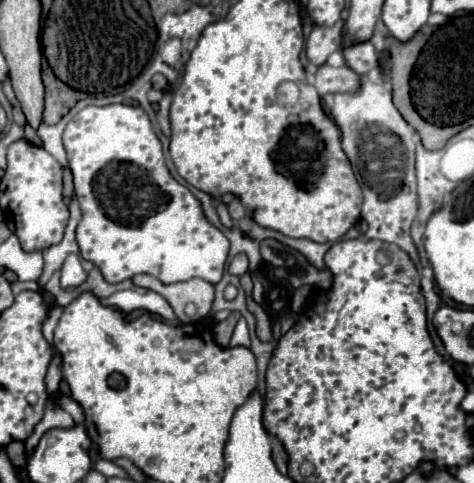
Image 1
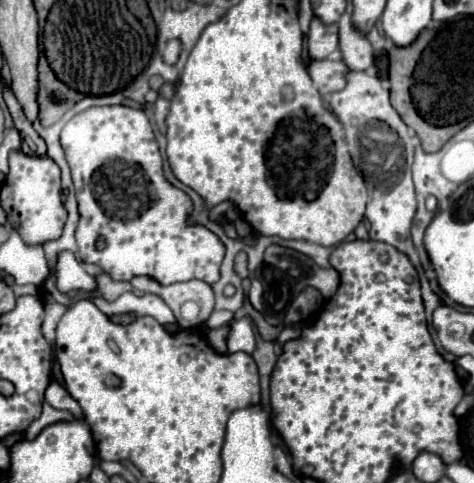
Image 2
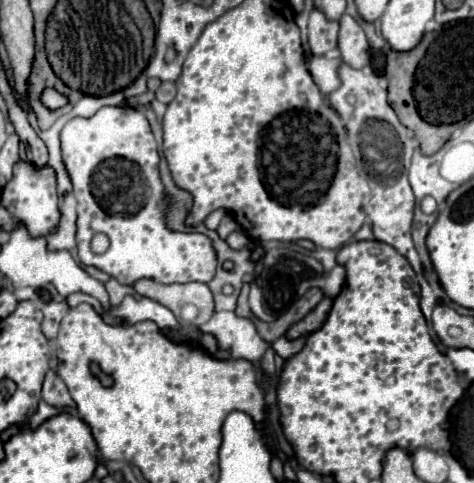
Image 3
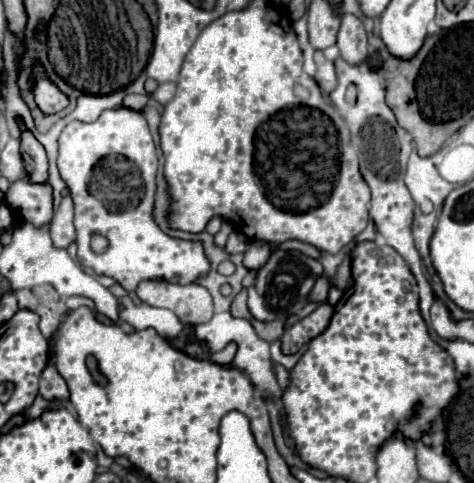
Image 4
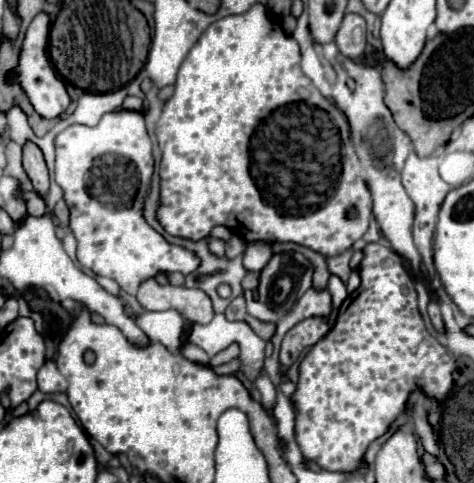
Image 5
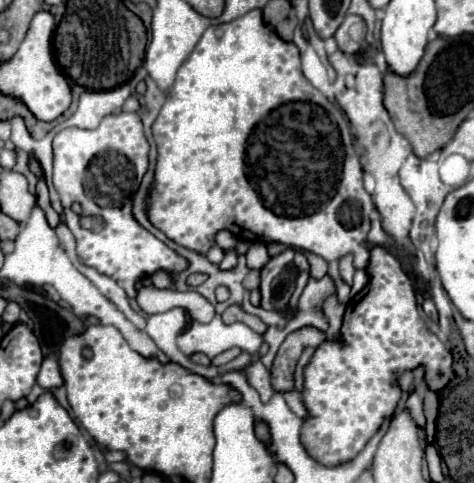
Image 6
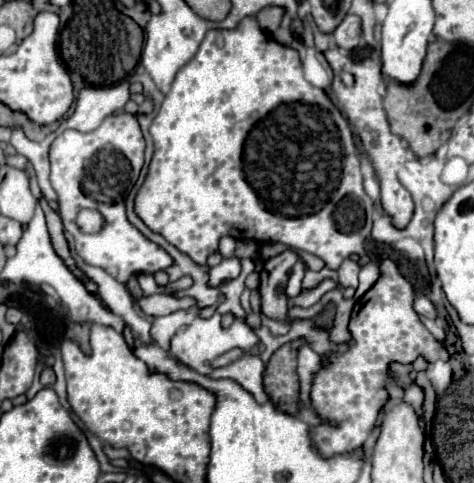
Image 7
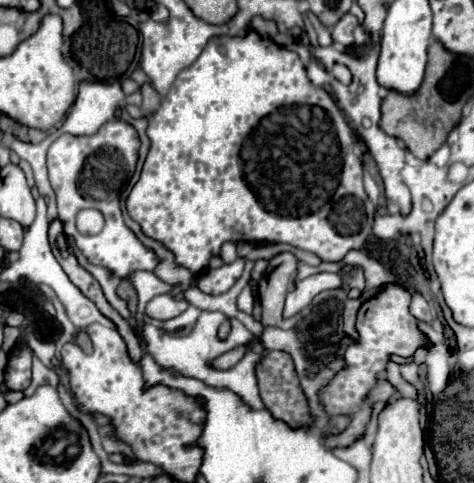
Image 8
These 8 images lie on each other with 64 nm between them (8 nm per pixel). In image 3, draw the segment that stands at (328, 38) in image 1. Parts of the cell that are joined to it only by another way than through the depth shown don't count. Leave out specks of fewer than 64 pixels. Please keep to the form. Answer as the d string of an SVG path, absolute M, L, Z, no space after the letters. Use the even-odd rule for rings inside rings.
M314 8L308 22L310 52L316 56L324 56L328 50L336 48L336 38L338 38L338 22L326 20L326 16Z

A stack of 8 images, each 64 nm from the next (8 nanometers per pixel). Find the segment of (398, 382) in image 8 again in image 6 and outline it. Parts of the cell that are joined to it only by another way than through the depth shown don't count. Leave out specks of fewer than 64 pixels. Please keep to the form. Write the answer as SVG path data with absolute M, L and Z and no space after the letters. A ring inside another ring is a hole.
M413 391L410 393L406 401L406 407L409 409L416 425L424 428L426 425L426 418L423 412L422 400L418 396L417 392Z

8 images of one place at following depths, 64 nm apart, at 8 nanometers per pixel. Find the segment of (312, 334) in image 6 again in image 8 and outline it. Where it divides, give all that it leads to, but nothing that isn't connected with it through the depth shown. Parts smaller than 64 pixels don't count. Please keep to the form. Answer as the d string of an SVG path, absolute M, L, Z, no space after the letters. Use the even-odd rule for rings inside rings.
M272 350L268 356L262 358L262 362L258 364L258 384L260 384L260 394L264 400L264 406L272 412L272 416L288 422L290 426L304 426L304 424L312 424L314 418L308 412L308 404L304 400L304 392L300 388L300 380L298 374L294 370L294 362L292 356L288 352L282 350Z

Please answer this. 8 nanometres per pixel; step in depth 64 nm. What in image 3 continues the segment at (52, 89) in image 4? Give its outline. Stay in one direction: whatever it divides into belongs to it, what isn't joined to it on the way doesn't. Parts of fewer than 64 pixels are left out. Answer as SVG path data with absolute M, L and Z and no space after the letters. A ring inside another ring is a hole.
M46 88L46 90L44 90L42 100L44 100L44 106L48 106L48 108L52 108L52 110L62 108L62 106L68 104L68 100L66 100L60 92L56 92L56 90L52 90L52 88Z

